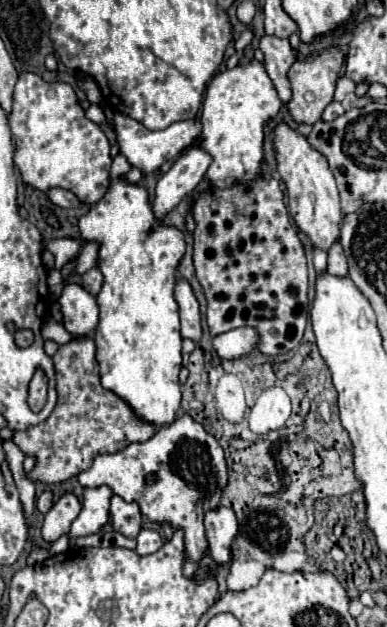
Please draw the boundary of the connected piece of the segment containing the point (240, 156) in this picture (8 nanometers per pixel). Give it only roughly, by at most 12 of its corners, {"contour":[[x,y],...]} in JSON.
{"contour":[[259,61],[207,87],[195,193],[261,175],[281,99]]}

